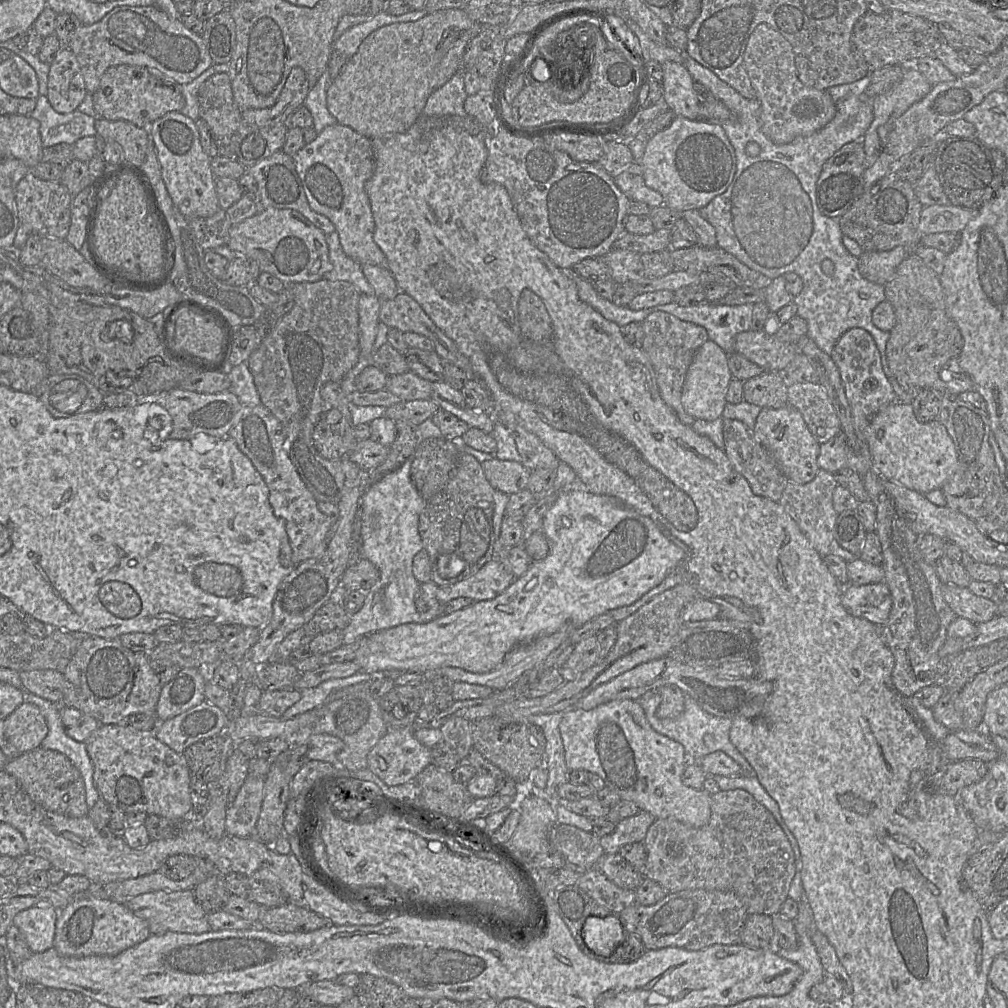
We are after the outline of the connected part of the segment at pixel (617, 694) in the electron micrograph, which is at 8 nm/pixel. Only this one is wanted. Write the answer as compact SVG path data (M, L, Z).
M665 656L641 663L612 680L597 686L577 701L573 707L591 710L609 701L636 700L645 692L668 684L678 686L685 696L693 698L706 712L729 718L735 716L757 717L762 712L764 703L774 688L774 684L771 681L762 680L757 677L727 678L721 676L716 667L692 667L672 657Z

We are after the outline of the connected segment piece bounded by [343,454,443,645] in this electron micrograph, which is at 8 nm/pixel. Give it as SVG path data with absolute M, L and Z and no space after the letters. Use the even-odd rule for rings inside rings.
M413 454L399 469L370 486L360 498L360 558L377 567L379 580L365 593L363 606L343 630L343 645L401 624L427 623L443 614L443 605L436 597L439 586L432 581L420 584L412 571L414 556L423 549L418 527L419 516L426 505L410 479L412 461ZM418 591L428 605L425 612L416 609Z

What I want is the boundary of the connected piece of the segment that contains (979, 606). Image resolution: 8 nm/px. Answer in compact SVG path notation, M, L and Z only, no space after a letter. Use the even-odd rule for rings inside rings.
M942 583L942 594L958 617L975 624L990 621L998 616L998 602L975 595L968 587Z

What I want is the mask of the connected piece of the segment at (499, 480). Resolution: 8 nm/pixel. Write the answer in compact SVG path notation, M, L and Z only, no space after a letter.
M493 457L480 464L487 480L495 490L510 496L528 486L531 471L521 462L499 460Z

